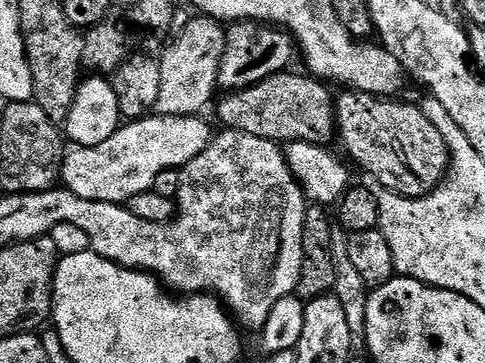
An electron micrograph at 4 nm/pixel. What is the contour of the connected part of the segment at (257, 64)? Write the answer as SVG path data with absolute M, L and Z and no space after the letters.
M236 22L224 33L224 42L220 50L220 65L216 74L216 83L225 93L241 92L243 88L254 86L274 74L285 71L294 56L294 42L288 34L275 27L255 22Z

